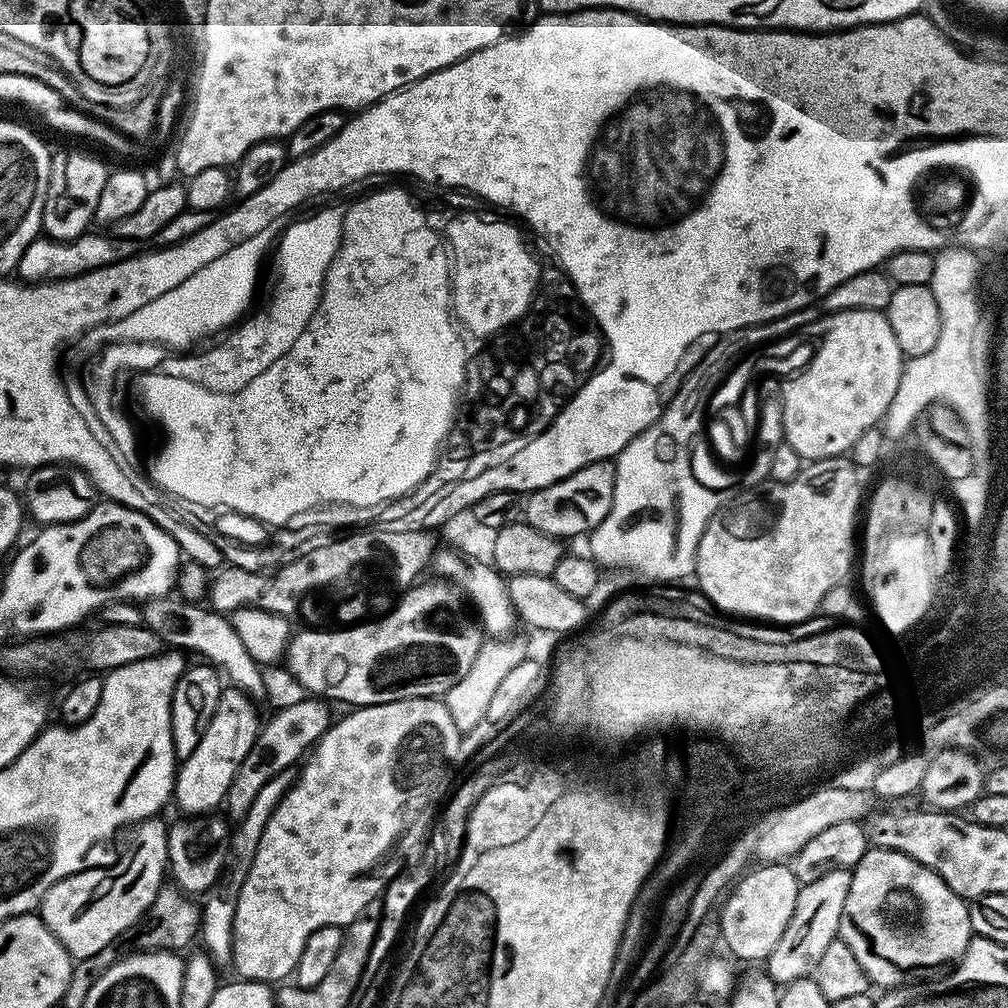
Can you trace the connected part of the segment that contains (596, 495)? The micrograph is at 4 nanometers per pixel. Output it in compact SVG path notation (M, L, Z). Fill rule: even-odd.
M599 460L579 468L574 474L554 482L550 486L540 488L531 493L528 500L523 501L523 519L534 530L542 530L542 534L565 538L564 536L580 536L591 533L592 529L599 526L602 518L610 510L614 502L614 482L616 481L616 465L612 460Z

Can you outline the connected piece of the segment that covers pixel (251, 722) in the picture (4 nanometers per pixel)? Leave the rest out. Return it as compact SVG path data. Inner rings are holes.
M228 686L218 698L218 706L210 718L208 728L202 734L202 742L194 746L194 754L183 757L176 769L174 804L188 818L204 818L217 811L228 799L230 782L242 766L242 758L250 754L256 735L262 727L262 716L256 713L257 701L238 687Z

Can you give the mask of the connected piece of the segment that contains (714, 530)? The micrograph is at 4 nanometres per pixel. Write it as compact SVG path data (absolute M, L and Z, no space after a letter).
M847 455L831 456L825 460L814 460L805 463L804 467L790 482L778 482L769 479L763 484L757 484L754 488L747 488L738 496L732 497L727 504L723 504L710 518L702 538L698 542L696 551L696 571L694 580L700 583L702 591L708 595L708 600L713 609L721 608L724 612L737 612L740 616L757 616L760 620L773 620L776 624L800 624L808 620L812 615L819 613L820 603L826 592L841 583L844 575L852 568L852 539L856 536L856 511L860 508L860 476L855 464Z

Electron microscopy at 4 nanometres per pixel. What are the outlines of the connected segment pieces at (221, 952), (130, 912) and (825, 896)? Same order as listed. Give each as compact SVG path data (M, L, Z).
M290 767L282 770L282 774L274 774L274 778L270 778L270 782L266 782L262 790L258 790L254 803L246 813L246 818L242 818L235 825L234 831L228 837L228 849L220 877L206 893L206 899L202 904L202 940L204 936L202 948L217 966L227 965L231 961L234 910L238 906L238 894L242 890L242 882L246 882L246 874L250 866L254 866L254 854L258 854L258 842L266 830L266 822L270 822L278 802L282 802L282 798L291 790L292 785L297 783L298 772L296 771L295 767Z
M160 818L142 820L135 825L132 845L114 863L75 872L46 890L40 899L38 915L56 935L58 942L62 942L73 961L98 954L102 946L110 946L126 929L133 928L144 917L144 911L160 893L169 871L168 830L169 825L163 824Z
M839 868L801 887L798 902L794 902L794 914L790 914L790 926L786 926L782 938L778 938L778 946L774 946L766 961L767 976L777 985L806 980L815 973L826 946L837 939L842 910L846 906L846 894L850 894L851 877L849 869Z

